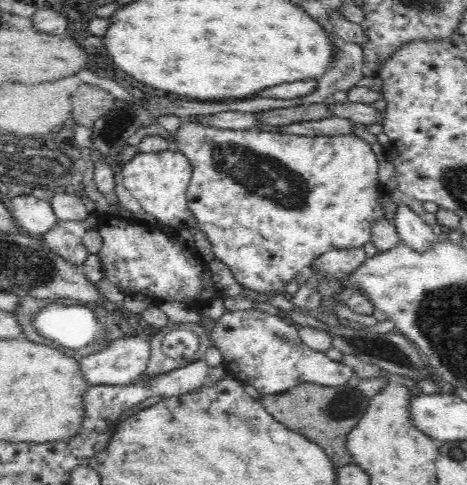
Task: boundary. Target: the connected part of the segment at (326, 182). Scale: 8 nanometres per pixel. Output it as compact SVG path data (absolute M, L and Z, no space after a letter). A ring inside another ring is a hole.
M186 116L181 118L179 128L170 134L169 140L176 142L180 151L189 160L192 167L191 180L187 189L188 207L194 214L195 227L204 234L212 245L214 256L228 266L236 282L248 291L258 295L273 296L284 294L286 286L304 266L309 266L320 255L332 249L361 248L371 241L370 226L375 219L383 216L383 208L377 202L377 193L384 191L379 183L378 159L371 144L357 135L342 136L306 136L296 133L268 132L253 129L220 128L210 125L204 116Z

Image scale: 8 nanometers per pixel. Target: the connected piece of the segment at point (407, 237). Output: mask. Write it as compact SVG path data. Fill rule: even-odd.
M398 204L397 208L395 227L399 239L418 251L430 247L438 238L434 234L433 226L426 224L423 216L418 216L410 206Z

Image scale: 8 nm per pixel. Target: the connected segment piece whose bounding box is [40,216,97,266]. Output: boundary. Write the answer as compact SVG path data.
M93 216L86 221L58 221L40 238L56 255L81 266L89 254L84 243L85 232L96 224Z

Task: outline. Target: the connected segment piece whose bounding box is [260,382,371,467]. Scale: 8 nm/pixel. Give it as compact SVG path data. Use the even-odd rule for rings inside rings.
M305 382L283 393L264 395L260 399L267 411L289 429L297 430L298 434L318 443L332 456L337 467L353 463L354 456L348 450L347 442L353 428L361 421L370 406L371 399L362 395L364 392L348 383L335 386L322 386Z

